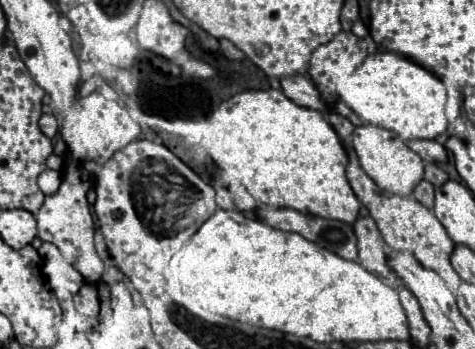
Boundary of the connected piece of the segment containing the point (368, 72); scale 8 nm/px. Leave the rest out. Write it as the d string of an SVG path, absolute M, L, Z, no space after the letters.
M395 52L369 54L363 64L337 86L337 96L347 108L351 108L351 118L347 119L354 126L373 124L397 134L401 140L433 140L437 134L447 130L443 110L447 94L443 82L419 64Z

